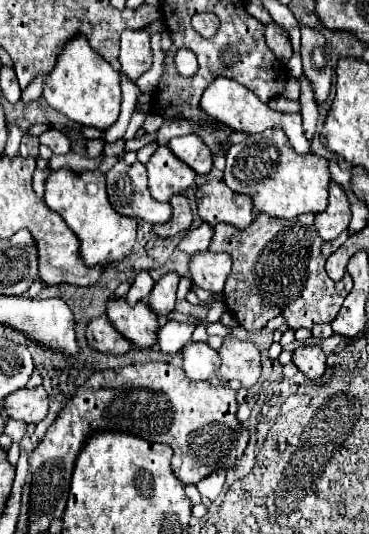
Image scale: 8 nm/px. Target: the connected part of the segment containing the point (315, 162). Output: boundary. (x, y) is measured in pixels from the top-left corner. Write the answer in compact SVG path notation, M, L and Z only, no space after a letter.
M272 128L262 134L248 136L244 142L234 144L226 154L226 186L234 192L252 196L254 210L264 212L274 218L296 218L306 212L322 212L328 206L328 184L330 184L330 166L328 160L316 154L298 154L290 146L290 140L282 132L282 128Z

